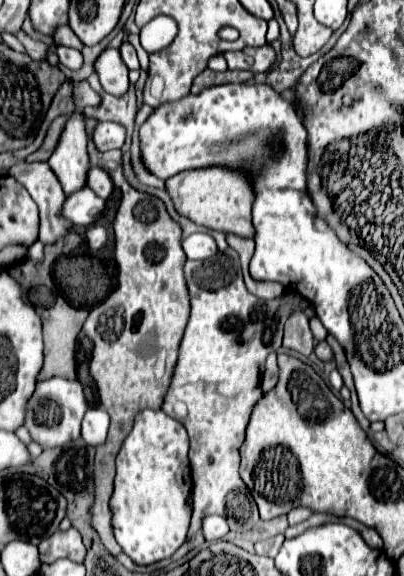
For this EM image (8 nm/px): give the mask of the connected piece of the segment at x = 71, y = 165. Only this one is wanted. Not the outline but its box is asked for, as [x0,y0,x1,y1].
[49,112,91,196]

